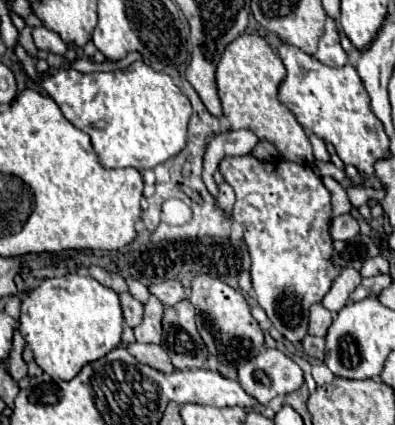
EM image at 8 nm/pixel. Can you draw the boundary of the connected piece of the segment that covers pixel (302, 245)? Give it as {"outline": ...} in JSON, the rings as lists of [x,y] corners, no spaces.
{"outline":[[[252,155],[224,157],[220,163],[220,173],[224,175],[224,181],[234,187],[236,193],[232,215],[234,221],[244,227],[244,241],[248,245],[252,261],[250,273],[256,299],[266,311],[272,325],[282,333],[282,337],[292,345],[300,345],[300,341],[308,333],[310,305],[322,301],[332,281],[340,273],[340,267],[332,263],[332,239],[328,233],[328,221],[332,217],[330,193],[310,165],[300,165],[292,161],[290,167],[276,167],[274,163],[258,161]]]}

